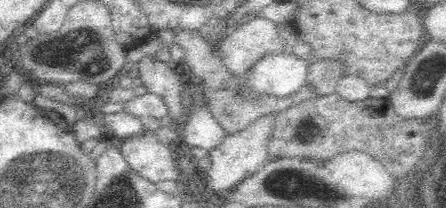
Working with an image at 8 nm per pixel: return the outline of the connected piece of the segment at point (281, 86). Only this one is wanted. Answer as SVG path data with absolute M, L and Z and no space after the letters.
M268 56L250 74L248 86L268 96L290 96L304 86L308 66L296 56Z

